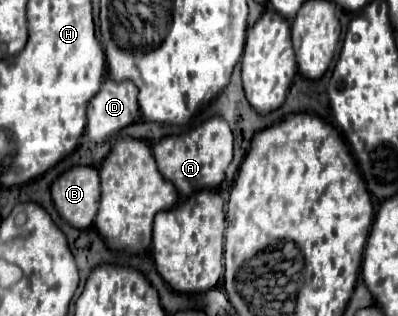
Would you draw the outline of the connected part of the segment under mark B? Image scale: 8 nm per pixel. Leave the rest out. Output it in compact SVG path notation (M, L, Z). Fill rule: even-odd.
M74 166L52 184L52 200L58 214L74 228L84 230L98 210L98 172L90 166Z

